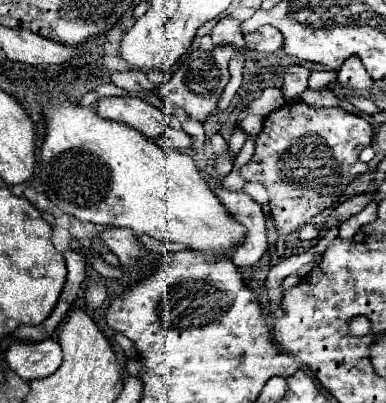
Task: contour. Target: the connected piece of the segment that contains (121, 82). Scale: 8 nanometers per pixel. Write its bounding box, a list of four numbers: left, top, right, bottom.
[111,71,159,93]

